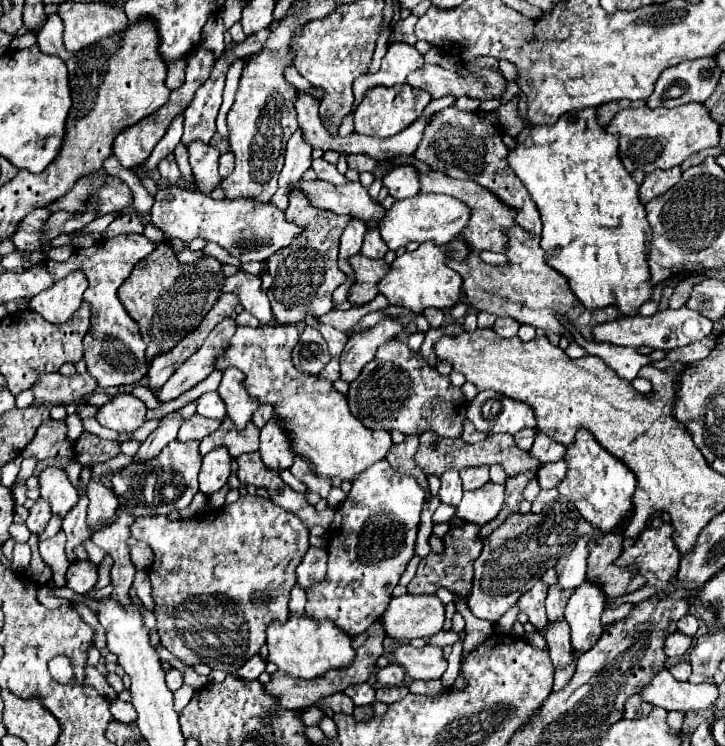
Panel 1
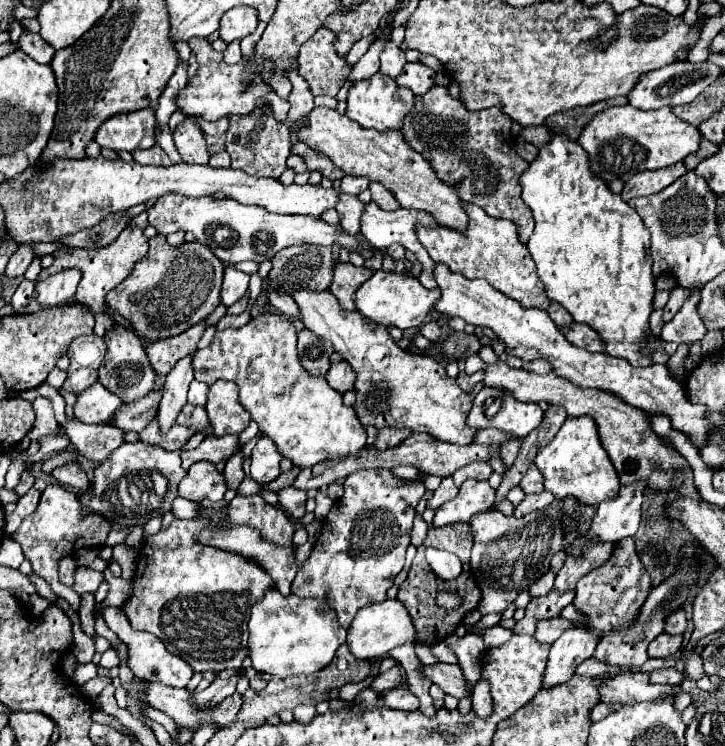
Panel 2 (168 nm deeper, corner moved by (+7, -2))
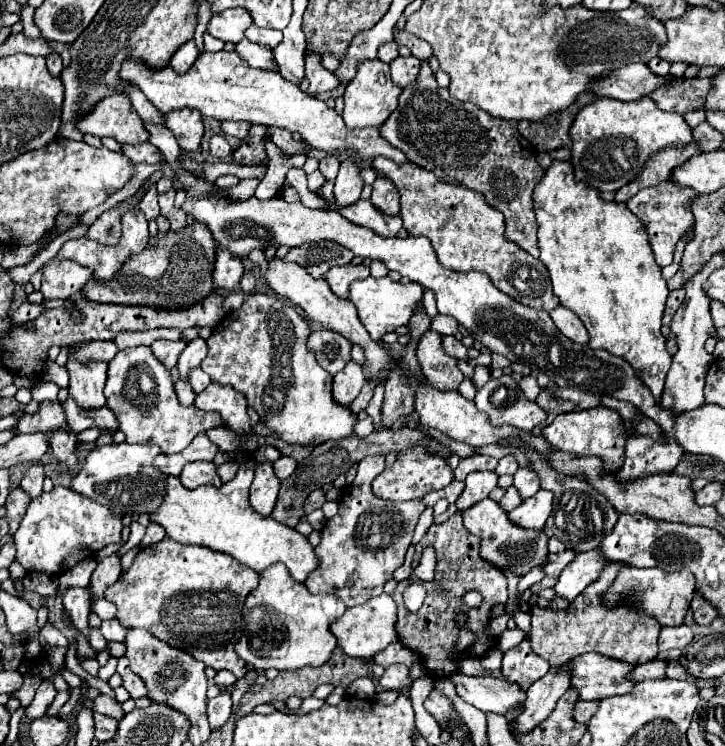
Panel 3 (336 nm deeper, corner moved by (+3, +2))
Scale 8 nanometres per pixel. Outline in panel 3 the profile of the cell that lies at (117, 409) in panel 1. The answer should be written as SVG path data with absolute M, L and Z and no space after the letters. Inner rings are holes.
M68 359L66 369L70 373L70 397L82 409L98 409L108 403L104 397L106 383L106 363L88 363L82 365L74 359Z

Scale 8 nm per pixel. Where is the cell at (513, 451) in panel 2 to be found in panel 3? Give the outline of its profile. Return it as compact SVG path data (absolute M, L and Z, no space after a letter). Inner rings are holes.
M504 455L500 461L498 461L498 467L496 467L496 473L498 475L504 475L504 473L508 473L508 475L514 475L516 471L518 471L518 461L516 461L516 457L514 455Z

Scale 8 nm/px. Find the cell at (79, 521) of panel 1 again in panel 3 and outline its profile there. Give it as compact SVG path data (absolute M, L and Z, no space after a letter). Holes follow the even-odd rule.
M66 587L62 589L62 601L66 611L72 615L74 625L88 635L88 613L90 613L90 591L80 587Z

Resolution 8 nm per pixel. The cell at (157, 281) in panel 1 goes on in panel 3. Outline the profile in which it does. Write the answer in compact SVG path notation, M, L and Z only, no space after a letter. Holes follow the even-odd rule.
M202 223L186 225L180 231L158 233L150 239L146 251L132 255L116 279L100 285L96 281L86 283L84 295L96 303L116 303L116 305L136 305L154 309L188 309L200 303L204 297L214 293L214 263L216 263L216 241L212 239L208 227Z

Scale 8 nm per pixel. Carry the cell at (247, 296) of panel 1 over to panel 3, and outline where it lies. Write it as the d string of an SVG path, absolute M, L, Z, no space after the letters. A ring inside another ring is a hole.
M218 247L218 251L216 251L216 273L214 273L216 287L222 287L226 291L236 291L242 275L244 275L242 261L232 259L232 255L228 255L228 251Z

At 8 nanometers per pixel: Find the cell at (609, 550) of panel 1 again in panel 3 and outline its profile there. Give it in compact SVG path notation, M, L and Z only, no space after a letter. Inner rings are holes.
M608 563L602 569L600 577L594 583L590 583L566 610L554 611L532 607L530 609L532 649L540 657L544 657L550 665L564 665L566 661L572 661L576 655L582 655L586 651L596 651L600 655L628 661L632 665L652 661L658 653L656 639L660 633L660 623L652 615L644 615L642 611L628 607L628 605L606 607L600 597L604 587L612 587L612 583L614 583L612 579L616 579L616 575L620 573L622 567L626 567L626 565L624 563Z

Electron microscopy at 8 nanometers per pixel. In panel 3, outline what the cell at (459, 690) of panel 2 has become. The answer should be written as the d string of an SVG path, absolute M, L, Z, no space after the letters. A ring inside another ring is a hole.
M460 671L454 675L448 675L448 679L454 683L458 695L474 705L476 709L488 713L506 713L508 707L516 707L516 703L524 703L526 693L518 687L512 687L500 677L468 677Z

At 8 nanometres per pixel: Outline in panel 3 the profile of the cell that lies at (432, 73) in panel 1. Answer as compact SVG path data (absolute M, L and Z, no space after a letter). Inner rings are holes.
M410 55L410 57L396 57L390 63L392 81L398 87L408 87L408 85L416 83L418 73L420 73L420 59L416 59L414 55Z

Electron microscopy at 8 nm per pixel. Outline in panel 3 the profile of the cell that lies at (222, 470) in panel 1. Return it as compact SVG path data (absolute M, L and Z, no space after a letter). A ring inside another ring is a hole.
M208 461L188 463L184 467L184 471L180 473L180 481L188 489L196 489L200 485L216 485L216 487L222 485L222 481L220 481L220 477L216 473L216 465L208 463Z

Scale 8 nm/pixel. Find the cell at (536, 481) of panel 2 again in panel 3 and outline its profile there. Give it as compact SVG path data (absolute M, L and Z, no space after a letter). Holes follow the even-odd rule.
M528 467L518 469L518 471L516 471L516 475L514 475L514 487L520 491L522 499L532 497L532 495L540 489L538 475L536 475L532 469L528 469Z

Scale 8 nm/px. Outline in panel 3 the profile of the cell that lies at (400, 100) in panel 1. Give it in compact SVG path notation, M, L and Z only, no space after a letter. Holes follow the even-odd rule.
M380 59L376 61L364 61L358 67L356 77L348 83L348 89L344 93L344 123L352 129L364 129L364 127L376 127L380 129L386 119L396 111L398 107L398 97L402 89L392 83L390 79L390 65L382 63Z

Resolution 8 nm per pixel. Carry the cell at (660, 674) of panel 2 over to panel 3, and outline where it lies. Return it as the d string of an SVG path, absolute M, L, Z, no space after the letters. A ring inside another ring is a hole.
M652 659L648 663L636 665L634 671L630 673L630 679L636 681L636 683L646 681L646 679L664 679L666 677L666 667L668 667L668 663L664 659Z

